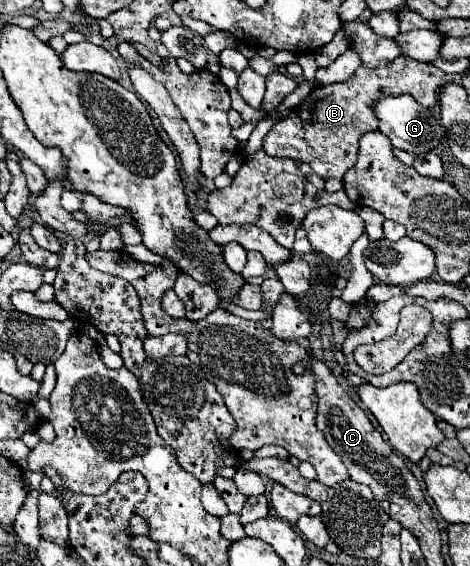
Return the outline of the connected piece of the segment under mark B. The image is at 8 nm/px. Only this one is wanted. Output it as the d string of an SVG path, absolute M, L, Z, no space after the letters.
M406 56L396 58L394 62L376 70L360 66L346 82L318 86L314 92L310 92L310 96L294 110L292 116L272 126L264 138L264 150L270 156L286 156L306 162L320 178L342 180L342 176L356 164L360 136L378 128L378 118L374 116L374 102L378 98L390 94L410 94L422 106L432 108L444 82L446 74L440 68L414 62Z

